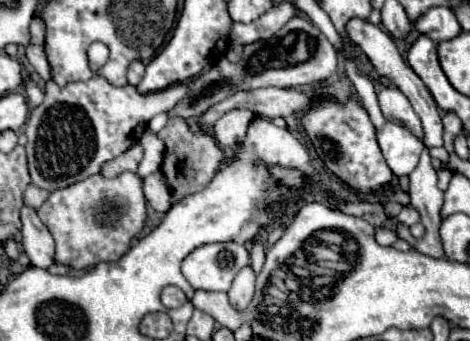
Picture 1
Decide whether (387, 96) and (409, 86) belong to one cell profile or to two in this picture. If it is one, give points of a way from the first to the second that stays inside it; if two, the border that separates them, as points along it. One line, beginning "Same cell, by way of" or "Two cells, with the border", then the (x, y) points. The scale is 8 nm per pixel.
Two cells, with the border (388, 83), (396, 85), (400, 92), (410, 101), (414, 112), (420, 117), (424, 131), (423, 139)

